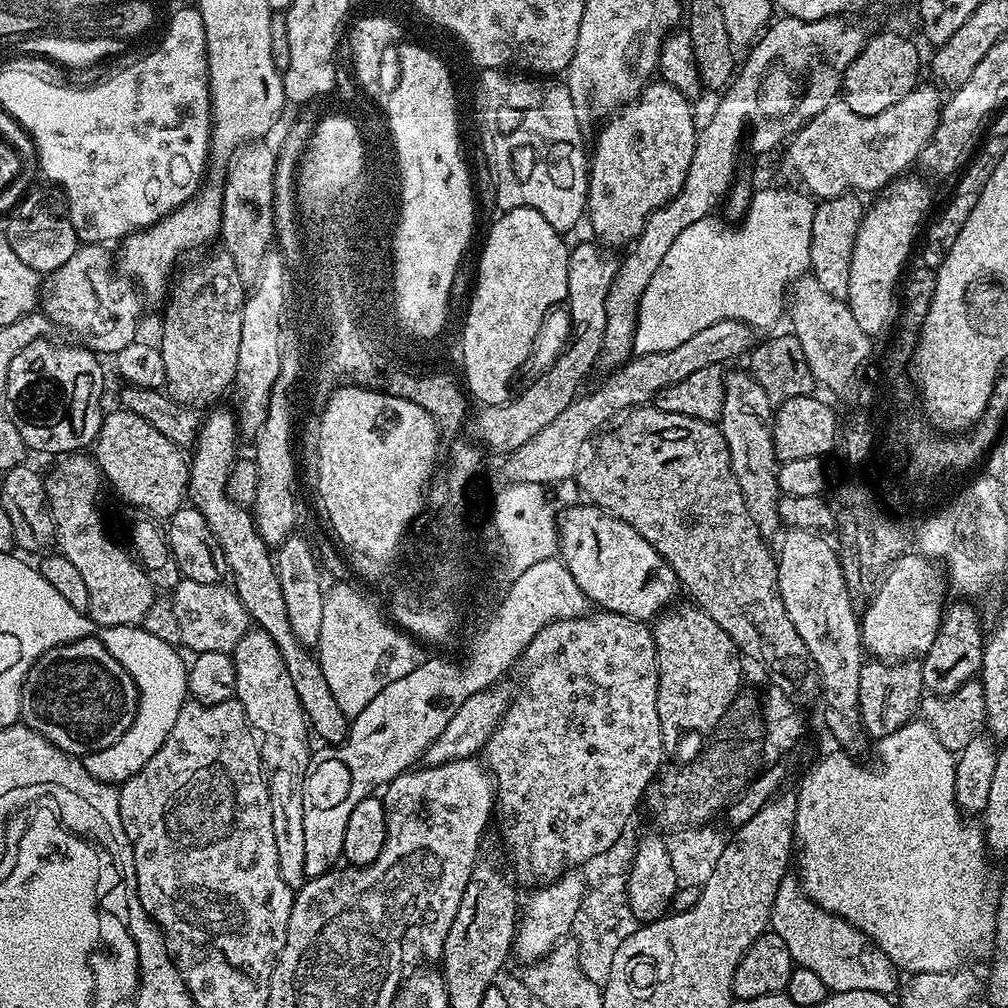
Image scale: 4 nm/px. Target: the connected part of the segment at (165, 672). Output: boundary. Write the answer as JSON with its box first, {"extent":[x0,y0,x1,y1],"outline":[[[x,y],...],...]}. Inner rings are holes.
{"extent":[83,624,188,786],"outline":[[[127,624],[105,628],[99,633],[98,639],[127,670],[130,678],[134,678],[136,689],[140,692],[136,720],[126,734],[122,734],[114,746],[83,757],[86,770],[95,780],[119,786],[134,778],[134,774],[138,774],[138,770],[142,770],[142,766],[146,766],[146,762],[150,762],[150,758],[162,750],[162,742],[166,742],[170,730],[174,730],[174,721],[178,719],[188,696],[188,670],[186,660],[176,653],[177,645],[154,638],[154,634],[147,632],[143,626]]]}

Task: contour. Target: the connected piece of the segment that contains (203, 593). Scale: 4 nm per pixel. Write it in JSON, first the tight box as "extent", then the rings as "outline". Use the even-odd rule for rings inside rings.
{"extent":[170,579,250,653],"outline":[[[181,579],[171,591],[170,596],[172,596],[170,607],[174,610],[174,616],[178,620],[181,645],[190,649],[191,653],[210,653],[215,650],[231,653],[236,648],[238,641],[249,631],[250,621],[248,619],[248,612],[229,585]]]}

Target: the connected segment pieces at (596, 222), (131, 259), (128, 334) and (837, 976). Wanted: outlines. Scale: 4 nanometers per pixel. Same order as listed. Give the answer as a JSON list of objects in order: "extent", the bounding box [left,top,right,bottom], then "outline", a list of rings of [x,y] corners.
[{"extent":[586,82,698,250],"outline":[[[663,82],[649,83],[648,87],[641,92],[637,100],[631,104],[624,105],[611,117],[612,120],[600,133],[596,136],[596,149],[590,152],[590,167],[588,169],[588,206],[586,209],[586,224],[592,227],[592,232],[597,241],[601,245],[607,246],[609,249],[616,250],[619,244],[625,246],[631,245],[636,237],[643,232],[643,227],[650,218],[650,214],[654,214],[654,210],[658,210],[662,206],[666,206],[678,194],[678,190],[682,190],[682,182],[686,182],[686,174],[690,170],[690,162],[694,158],[694,150],[696,149],[696,137],[698,135],[698,123],[692,117],[692,108],[689,97],[682,95],[678,90],[674,90],[674,86]]]},{"extent":[119,179,224,301],"outline":[[[209,179],[207,183],[201,187],[197,195],[186,201],[185,204],[182,205],[178,210],[174,210],[172,213],[170,213],[165,220],[160,220],[156,224],[151,224],[148,228],[141,228],[139,231],[132,232],[119,241],[119,271],[123,273],[125,277],[133,276],[133,278],[128,278],[131,278],[134,281],[135,287],[139,289],[139,291],[143,293],[147,299],[149,296],[149,298],[152,300],[163,301],[165,297],[167,297],[170,291],[170,277],[177,271],[178,268],[176,259],[178,259],[183,252],[188,252],[191,250],[191,248],[200,248],[203,246],[203,244],[210,243],[212,239],[215,241],[217,237],[221,235],[220,217],[222,212],[224,185],[219,179],[211,180],[212,179]]]},{"extent":[42,243,142,354],"outline":[[[81,243],[70,262],[58,266],[58,270],[47,273],[42,284],[42,311],[44,317],[57,329],[65,328],[77,336],[79,343],[97,354],[115,354],[118,350],[130,346],[138,338],[136,327],[140,324],[140,300],[142,296],[131,283],[118,275],[114,256],[103,243]]]},{"extent":[771,879,897,994],"outline":[[[795,879],[780,881],[780,889],[772,907],[771,931],[777,932],[790,950],[793,965],[814,970],[822,982],[826,982],[829,993],[846,990],[870,990],[892,994],[897,991],[896,965],[886,958],[886,954],[860,931],[840,916],[819,908],[814,901],[804,895],[804,889]]]}]

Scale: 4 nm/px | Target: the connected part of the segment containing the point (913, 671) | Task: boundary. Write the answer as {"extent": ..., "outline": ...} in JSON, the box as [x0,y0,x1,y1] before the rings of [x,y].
{"extent":[860,659,925,738],"outline":[[[869,659],[860,668],[860,719],[865,733],[873,738],[894,734],[894,730],[917,719],[925,695],[924,670],[919,659],[903,662]]]}

